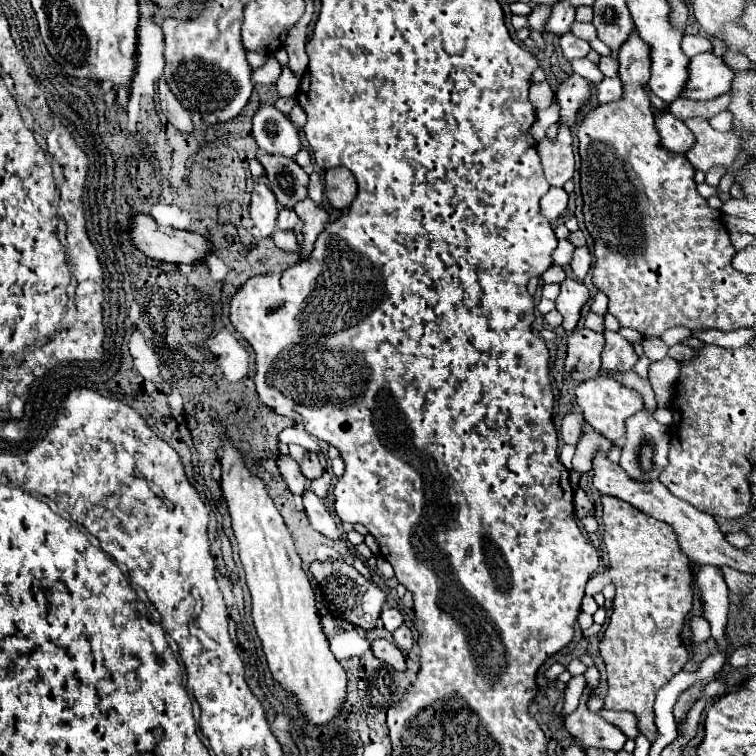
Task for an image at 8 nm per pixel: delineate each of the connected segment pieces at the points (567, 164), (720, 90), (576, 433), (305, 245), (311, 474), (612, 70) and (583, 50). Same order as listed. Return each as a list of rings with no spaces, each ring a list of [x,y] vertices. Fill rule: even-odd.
[[[560,127],[558,139],[544,139],[538,143],[538,155],[542,159],[542,167],[546,179],[552,187],[564,187],[566,181],[574,175],[574,153],[572,153],[572,133]]]
[[[712,51],[692,57],[688,69],[690,81],[684,97],[706,101],[728,93],[732,87],[734,71]]]
[[[580,411],[568,413],[568,415],[562,419],[562,427],[560,427],[562,441],[576,447],[578,441],[580,441],[580,437],[582,437],[582,423],[586,423],[586,421],[584,421],[584,415],[582,415]]]
[[[308,197],[302,203],[298,203],[294,209],[296,209],[298,217],[304,221],[304,228],[302,229],[304,239],[300,243],[300,255],[308,257],[314,249],[316,237],[324,231],[326,223],[328,223],[328,213],[324,213],[320,207],[316,207],[314,201]]]
[[[290,445],[290,457],[300,465],[302,473],[312,481],[324,473],[322,463],[318,461],[318,455],[300,447],[300,445]]]
[[[600,57],[598,67],[606,77],[616,77],[618,75],[618,59],[616,57]]]
[[[572,33],[560,35],[560,47],[562,47],[562,53],[568,61],[572,61],[576,57],[586,57],[590,51],[590,43],[572,35]]]

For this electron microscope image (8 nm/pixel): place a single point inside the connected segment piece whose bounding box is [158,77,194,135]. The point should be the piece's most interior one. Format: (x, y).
(177, 115)

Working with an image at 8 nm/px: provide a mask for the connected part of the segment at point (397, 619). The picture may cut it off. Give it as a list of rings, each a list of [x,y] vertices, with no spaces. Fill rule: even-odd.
[[[384,607],[380,619],[382,619],[382,623],[384,623],[384,629],[390,631],[390,633],[394,633],[394,631],[404,623],[402,613],[400,613],[398,609],[394,609],[394,607]]]

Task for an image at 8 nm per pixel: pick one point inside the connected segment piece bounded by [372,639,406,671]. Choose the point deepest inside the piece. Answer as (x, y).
(388, 652)

